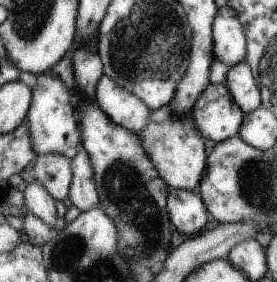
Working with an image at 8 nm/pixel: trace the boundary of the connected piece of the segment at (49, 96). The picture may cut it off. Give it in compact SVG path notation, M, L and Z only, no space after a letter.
M50 69L40 73L32 90L32 103L27 113L32 147L37 155L48 153L71 154L81 143L79 118L71 102L68 87Z

